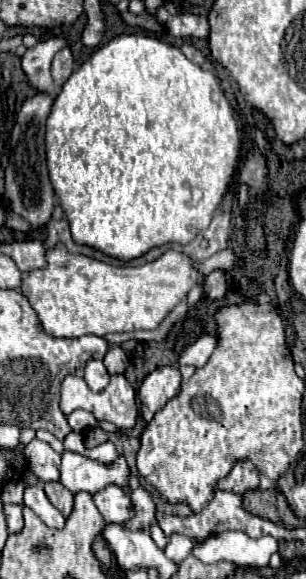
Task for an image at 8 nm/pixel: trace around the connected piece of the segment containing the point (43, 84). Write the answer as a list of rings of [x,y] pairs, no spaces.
[[[50,38],[50,40],[42,40],[38,46],[26,50],[26,54],[22,56],[22,70],[24,70],[30,86],[34,86],[36,90],[52,92],[54,82],[52,82],[52,74],[50,74],[50,64],[52,64],[54,54],[64,44],[66,44],[66,40],[62,40],[62,38]]]

